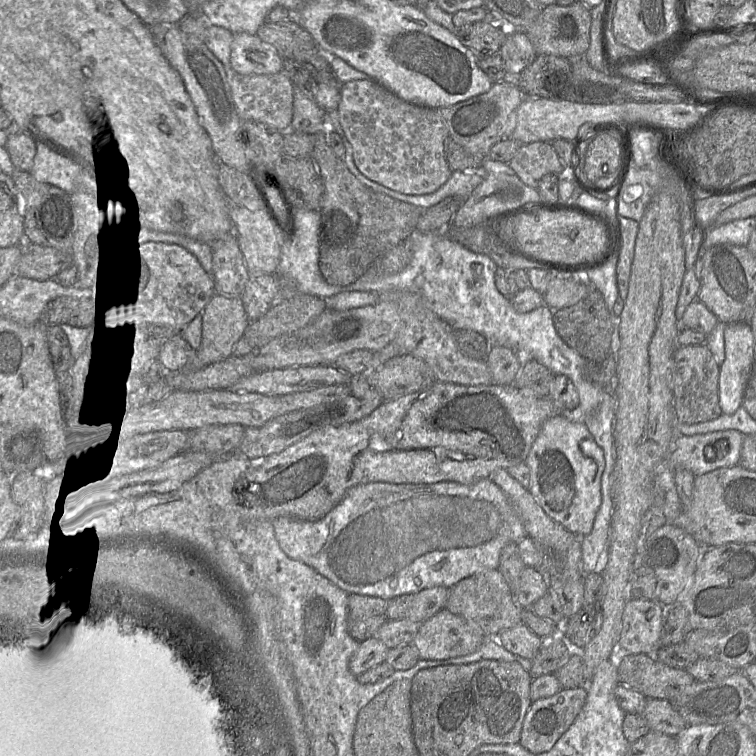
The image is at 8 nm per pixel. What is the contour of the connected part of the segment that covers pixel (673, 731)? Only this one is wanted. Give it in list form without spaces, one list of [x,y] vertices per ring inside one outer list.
[[[648,698],[641,714],[650,729],[676,737],[687,726],[674,705],[666,699]]]

